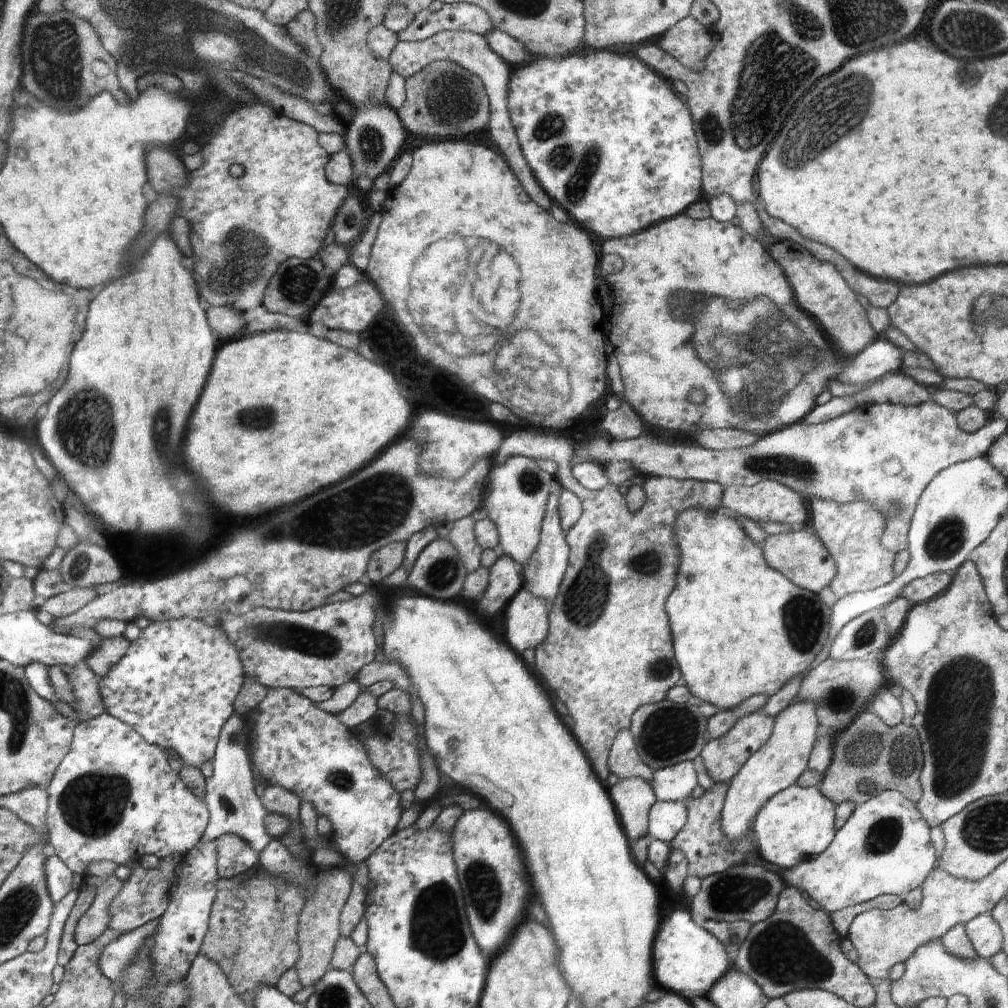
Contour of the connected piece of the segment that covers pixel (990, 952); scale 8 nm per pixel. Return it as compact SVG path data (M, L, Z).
M982 913L969 920L965 931L978 957L989 959L1003 950L1004 933L990 913Z

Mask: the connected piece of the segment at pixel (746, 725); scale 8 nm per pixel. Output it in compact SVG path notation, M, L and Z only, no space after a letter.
M756 709L741 716L733 724L733 727L728 729L725 735L710 739L709 742L702 747L699 756L702 756L708 776L710 776L715 783L729 782L733 776L737 775L738 771L745 766L745 762L764 747L772 736L774 723L776 721L761 710L762 709Z

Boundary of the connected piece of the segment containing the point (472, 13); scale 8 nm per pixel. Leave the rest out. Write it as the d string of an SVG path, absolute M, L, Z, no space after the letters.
M467 2L444 3L437 12L428 9L415 14L414 20L397 35L400 41L421 41L440 31L472 31L487 35L495 28L488 13Z

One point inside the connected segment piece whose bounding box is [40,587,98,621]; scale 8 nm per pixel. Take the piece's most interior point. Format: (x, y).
(66, 604)

